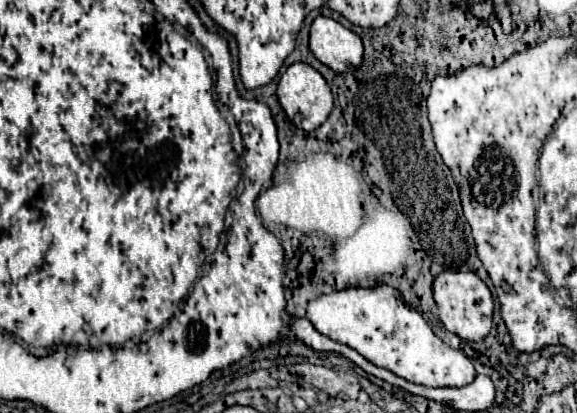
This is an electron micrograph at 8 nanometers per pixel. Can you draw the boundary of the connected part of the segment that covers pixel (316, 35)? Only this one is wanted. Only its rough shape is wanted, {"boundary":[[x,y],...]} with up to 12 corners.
{"boundary":[[316,17],[310,51],[336,73],[360,67],[360,37]]}

